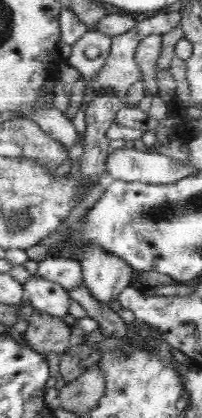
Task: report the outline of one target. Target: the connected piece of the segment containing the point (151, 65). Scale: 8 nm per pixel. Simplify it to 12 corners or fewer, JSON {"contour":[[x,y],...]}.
{"contour":[[149,35],[134,54],[145,92],[159,96],[162,36]]}

